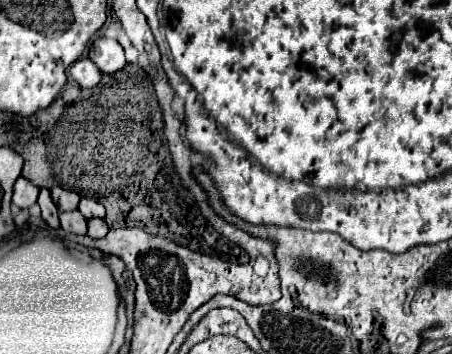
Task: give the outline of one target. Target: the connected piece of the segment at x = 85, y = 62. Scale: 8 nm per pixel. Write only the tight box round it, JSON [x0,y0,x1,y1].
[70,59,102,89]

